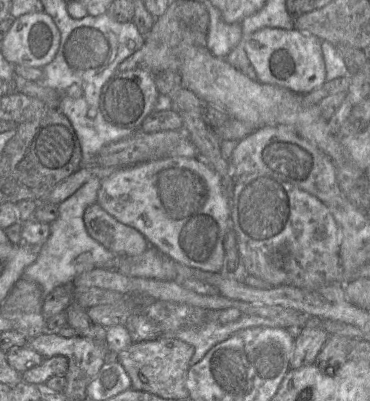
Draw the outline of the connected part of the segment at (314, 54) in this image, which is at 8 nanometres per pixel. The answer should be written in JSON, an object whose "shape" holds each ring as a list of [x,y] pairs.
{"shape":[[[262,28],[246,41],[245,51],[261,83],[285,87],[297,94],[307,94],[326,82],[322,40],[312,34],[295,29]]]}

